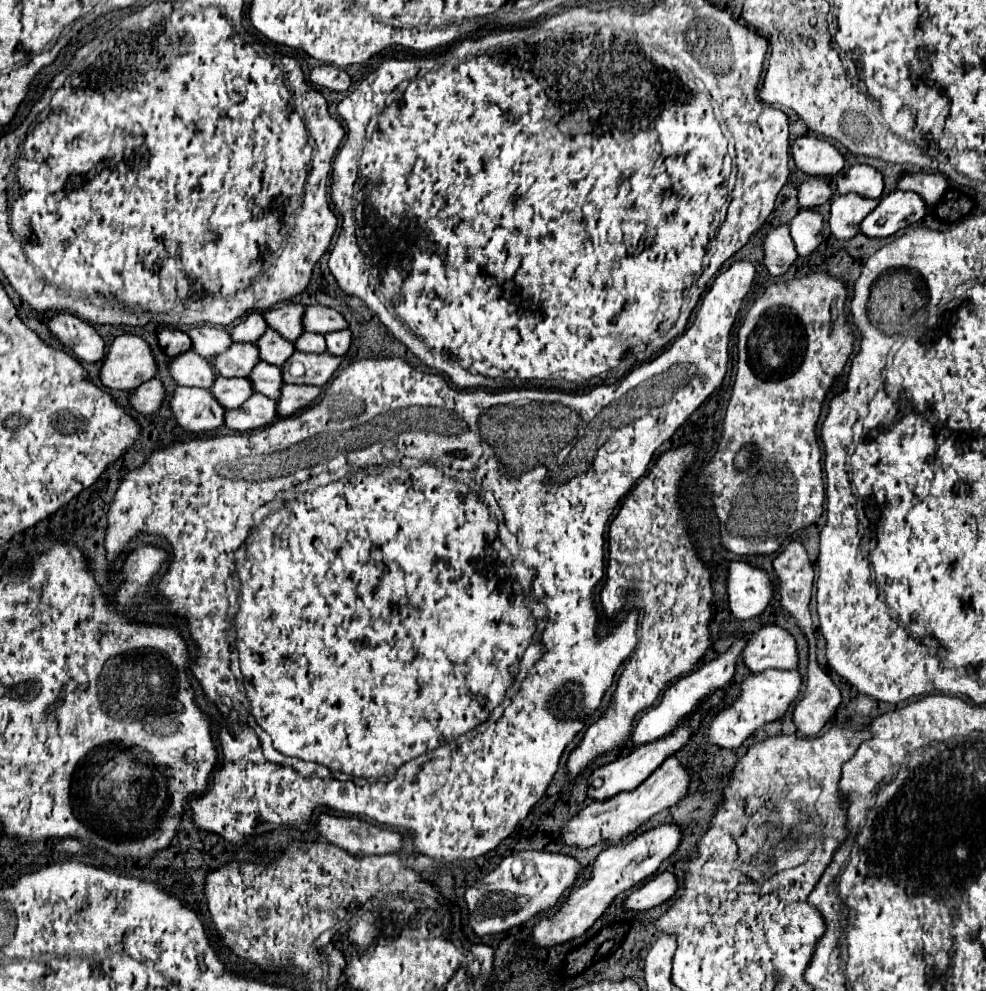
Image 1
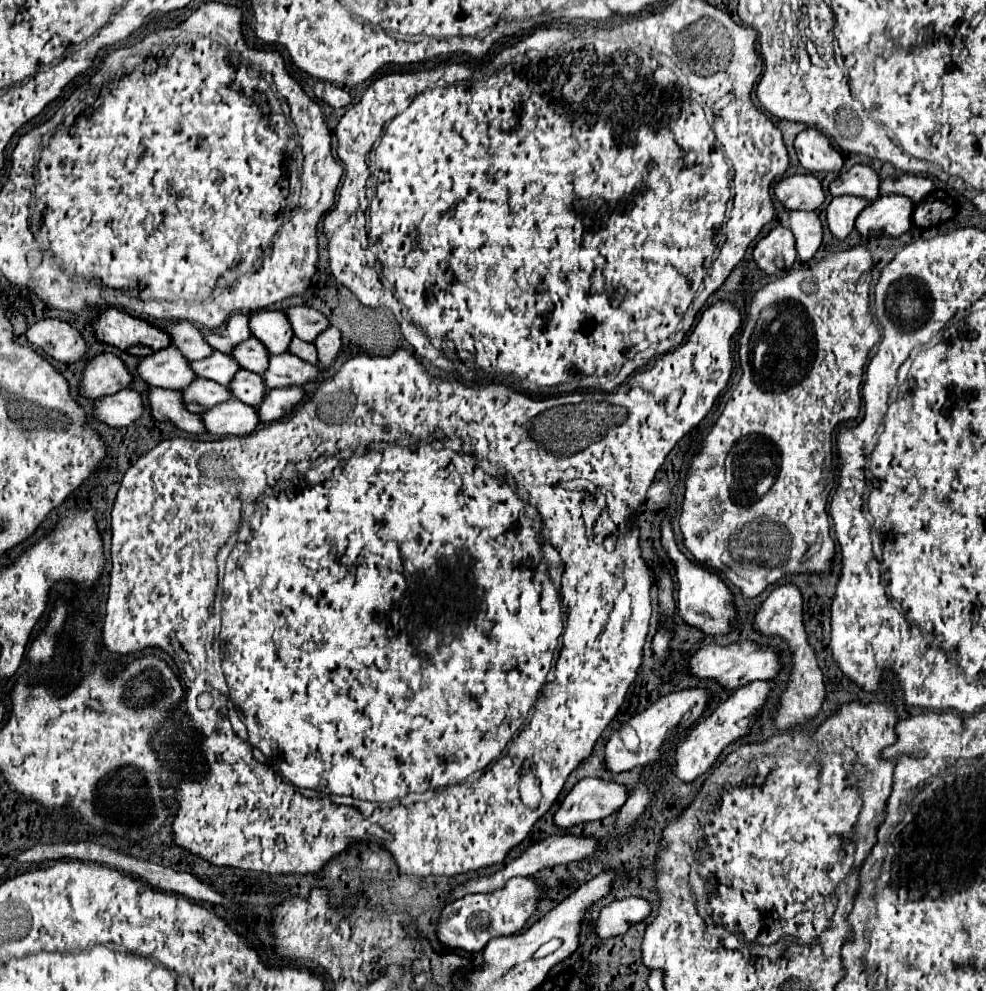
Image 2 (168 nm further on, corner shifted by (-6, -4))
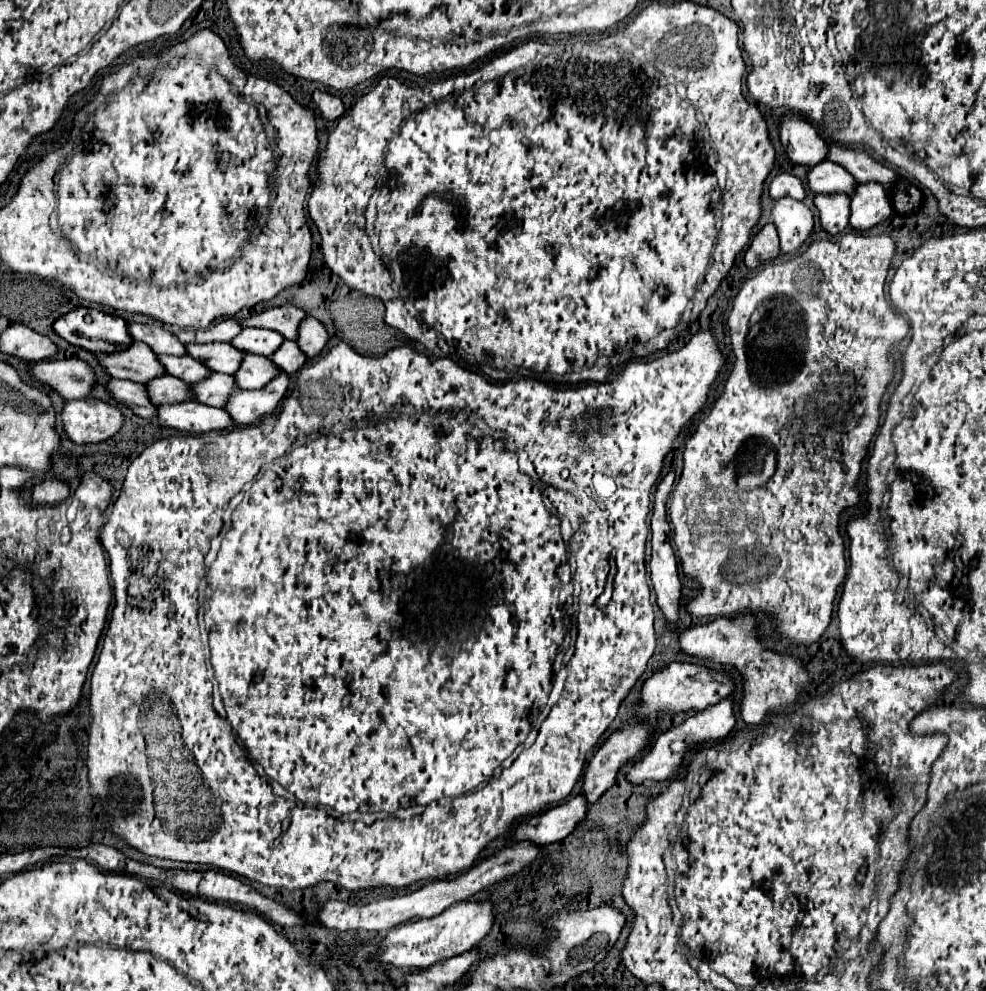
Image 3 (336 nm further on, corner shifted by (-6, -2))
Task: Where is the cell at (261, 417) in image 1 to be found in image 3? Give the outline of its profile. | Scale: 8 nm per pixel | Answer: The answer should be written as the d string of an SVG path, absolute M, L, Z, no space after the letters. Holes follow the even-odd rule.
M196 400L180 404L162 404L156 408L154 424L162 428L174 428L188 434L204 434L214 430L226 430L234 422L224 408L204 406Z

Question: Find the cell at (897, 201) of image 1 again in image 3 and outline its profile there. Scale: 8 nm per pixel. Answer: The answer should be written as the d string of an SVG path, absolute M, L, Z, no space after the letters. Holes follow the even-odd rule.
M878 182L858 184L850 196L850 226L870 230L894 214L890 194Z

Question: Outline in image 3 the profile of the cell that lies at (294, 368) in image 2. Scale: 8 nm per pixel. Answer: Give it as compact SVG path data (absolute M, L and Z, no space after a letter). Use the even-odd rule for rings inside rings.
M246 354L246 358L242 358L242 366L234 376L234 382L238 382L240 390L256 390L266 386L266 382L270 382L270 378L274 378L276 374L280 372L270 358Z

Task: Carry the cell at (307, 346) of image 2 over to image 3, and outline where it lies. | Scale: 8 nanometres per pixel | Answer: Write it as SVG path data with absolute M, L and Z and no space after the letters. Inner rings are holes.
M284 340L280 344L280 348L272 354L270 360L274 362L276 368L280 368L286 374L294 374L294 372L298 372L306 364L304 352L292 340Z

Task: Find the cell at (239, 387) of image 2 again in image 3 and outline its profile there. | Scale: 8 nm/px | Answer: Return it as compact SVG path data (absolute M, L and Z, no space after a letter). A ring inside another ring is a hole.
M210 374L210 378L204 378L202 382L194 384L194 400L206 406L224 406L228 402L228 396L236 390L234 378L228 374Z

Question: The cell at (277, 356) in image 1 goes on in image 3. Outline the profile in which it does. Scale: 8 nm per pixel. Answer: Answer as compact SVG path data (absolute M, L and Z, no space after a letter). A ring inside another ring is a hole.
M212 342L212 344L184 344L186 354L202 362L212 372L234 374L244 358L244 352L236 350L226 342Z

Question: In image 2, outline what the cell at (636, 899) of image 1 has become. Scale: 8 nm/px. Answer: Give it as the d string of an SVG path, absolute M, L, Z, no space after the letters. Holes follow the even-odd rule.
M624 898L616 900L610 906L602 908L598 922L596 922L596 932L600 938L610 938L624 934L632 924L642 922L652 910L652 902L646 898Z

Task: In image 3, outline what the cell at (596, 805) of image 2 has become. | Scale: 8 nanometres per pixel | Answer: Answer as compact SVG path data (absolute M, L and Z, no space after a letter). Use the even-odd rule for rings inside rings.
M580 794L562 806L550 808L538 816L530 816L522 820L512 834L512 842L516 844L516 842L528 840L530 844L540 846L540 848L552 842L560 842L586 816L586 810L588 810L588 804Z

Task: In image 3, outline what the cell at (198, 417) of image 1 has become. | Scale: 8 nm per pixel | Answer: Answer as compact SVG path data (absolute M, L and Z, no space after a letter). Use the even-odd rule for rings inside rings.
M110 380L106 384L106 390L118 404L126 404L136 416L154 418L156 406L150 402L144 384L136 384L130 380Z

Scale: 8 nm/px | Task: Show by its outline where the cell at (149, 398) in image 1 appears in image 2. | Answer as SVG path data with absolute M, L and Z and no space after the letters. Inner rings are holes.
M126 388L112 396L104 396L96 400L94 406L98 420L110 426L128 426L144 414L142 394L132 388Z

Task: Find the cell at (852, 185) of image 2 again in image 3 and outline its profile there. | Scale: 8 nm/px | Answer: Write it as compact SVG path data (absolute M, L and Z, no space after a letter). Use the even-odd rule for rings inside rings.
M824 160L818 166L810 168L808 172L808 188L812 192L822 192L822 194L834 194L834 192L844 192L852 194L856 186L856 180L852 174L848 174L842 166Z

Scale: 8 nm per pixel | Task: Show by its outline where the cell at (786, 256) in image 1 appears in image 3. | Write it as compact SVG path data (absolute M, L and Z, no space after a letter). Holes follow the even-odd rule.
M766 224L760 228L760 232L754 236L750 242L746 254L744 254L744 264L748 268L758 268L760 264L778 258L780 246L778 246L778 234L774 224Z

